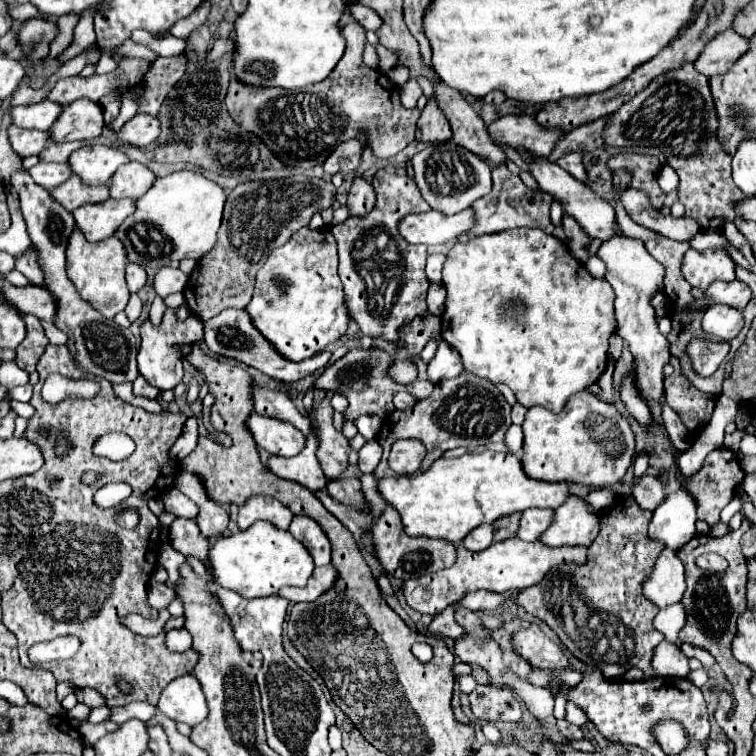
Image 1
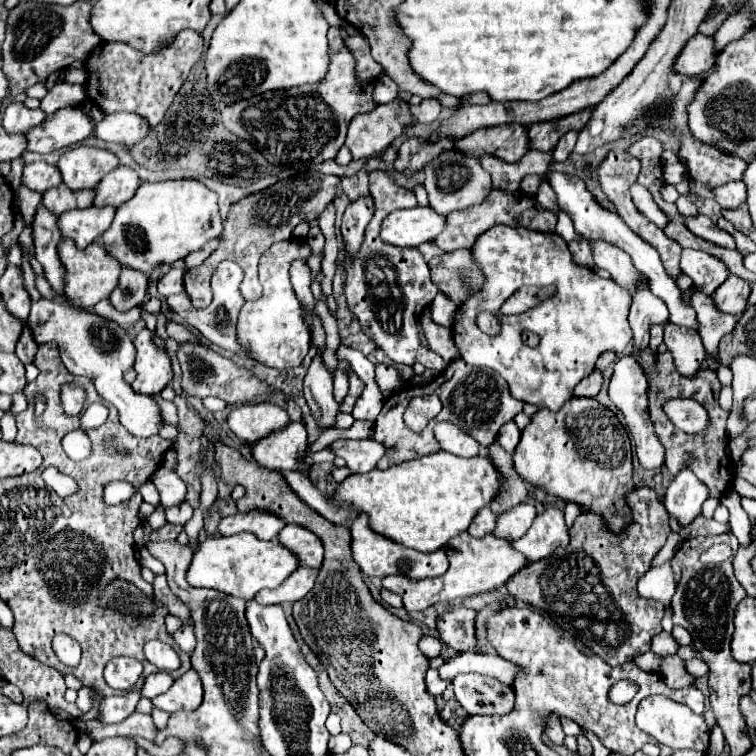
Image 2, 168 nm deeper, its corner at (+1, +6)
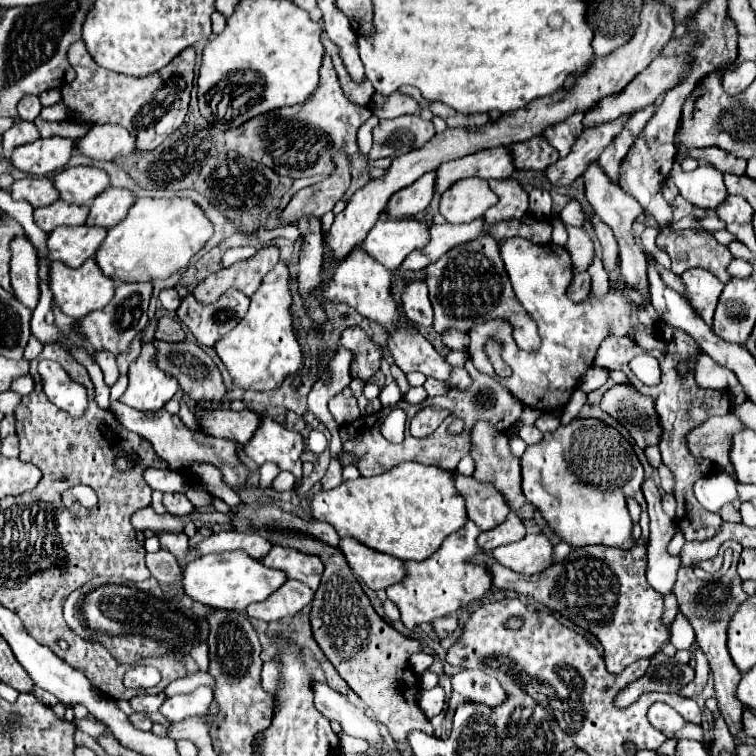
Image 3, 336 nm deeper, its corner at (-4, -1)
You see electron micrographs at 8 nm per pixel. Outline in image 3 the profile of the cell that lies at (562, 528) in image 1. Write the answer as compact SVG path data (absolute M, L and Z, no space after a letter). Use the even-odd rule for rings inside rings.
M527 535L517 543L509 543L503 547L497 547L491 551L491 557L495 557L503 567L533 575L551 565L553 547L545 535Z

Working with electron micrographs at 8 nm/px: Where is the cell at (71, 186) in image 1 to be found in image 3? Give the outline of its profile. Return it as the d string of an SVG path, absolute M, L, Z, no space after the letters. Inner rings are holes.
M55 201L49 207L41 207L35 209L33 219L37 223L39 229L43 229L45 233L51 233L53 229L61 227L61 225L83 225L87 219L87 205L71 205L71 203L63 203L63 201Z

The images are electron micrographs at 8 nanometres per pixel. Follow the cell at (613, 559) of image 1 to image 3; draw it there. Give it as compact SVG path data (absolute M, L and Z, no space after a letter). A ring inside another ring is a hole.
M637 545L631 551L619 551L619 549L611 549L611 547L583 547L579 551L571 551L563 559L563 563L547 567L545 571L535 573L531 577L521 575L521 573L513 573L511 569L501 567L499 563L495 563L495 559L491 559L489 553L479 553L471 559L475 559L475 563L485 565L489 569L494 587L515 591L521 595L529 595L529 591L531 591L531 597L535 601L543 603L551 611L555 609L557 613L561 613L569 621L575 621L581 629L591 631L601 641L601 645L605 649L603 657L605 657L607 669L611 673L623 671L629 663L633 663L641 657L653 657L661 649L665 639L669 637L669 629L663 627L663 623L661 623L663 595L659 595L645 579L645 567L647 567L647 547L645 545Z

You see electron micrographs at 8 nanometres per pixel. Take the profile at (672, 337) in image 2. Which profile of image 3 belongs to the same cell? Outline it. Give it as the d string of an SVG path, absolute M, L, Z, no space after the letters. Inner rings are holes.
M705 353L695 361L695 381L705 389L733 389L739 385L739 379L731 369L721 367Z

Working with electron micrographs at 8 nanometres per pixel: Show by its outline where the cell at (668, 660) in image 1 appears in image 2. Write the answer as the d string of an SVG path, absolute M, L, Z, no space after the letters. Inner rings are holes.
M660 632L660 634L654 636L654 640L652 640L652 652L654 652L656 656L660 656L660 658L670 656L670 654L676 654L678 648L680 648L680 644L678 644L678 642L674 640L674 636L668 634L668 632Z

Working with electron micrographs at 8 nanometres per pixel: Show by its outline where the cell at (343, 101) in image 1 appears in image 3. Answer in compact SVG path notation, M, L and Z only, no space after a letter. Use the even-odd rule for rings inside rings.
M323 57L323 65L319 71L319 87L313 97L299 107L283 107L279 111L271 111L267 115L259 115L245 123L245 127L237 127L225 133L225 145L229 151L263 163L273 169L277 175L285 175L291 179L297 177L313 177L313 175L331 175L333 161L331 155L335 151L345 151L347 155L355 155L359 151L357 131L371 117L369 107L355 107L345 99L339 81L335 77L335 69L331 57Z

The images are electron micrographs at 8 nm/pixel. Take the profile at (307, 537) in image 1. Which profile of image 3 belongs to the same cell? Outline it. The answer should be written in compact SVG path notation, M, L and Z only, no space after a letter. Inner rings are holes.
M271 547L271 551L261 561L265 567L279 569L287 575L287 579L297 579L313 591L317 591L319 587L323 563L315 555L305 555L291 547Z

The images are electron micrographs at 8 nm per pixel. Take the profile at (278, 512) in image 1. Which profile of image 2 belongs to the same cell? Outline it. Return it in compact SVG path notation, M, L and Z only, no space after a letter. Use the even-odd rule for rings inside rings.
M250 510L238 512L234 516L226 516L220 520L220 534L230 536L238 532L254 532L260 540L276 540L278 532L286 526L284 520L278 520L276 514L268 510Z

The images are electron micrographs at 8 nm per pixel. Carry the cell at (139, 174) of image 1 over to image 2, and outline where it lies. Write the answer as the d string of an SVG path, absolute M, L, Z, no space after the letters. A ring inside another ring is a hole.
M118 166L110 174L106 174L98 184L94 206L106 206L106 204L120 206L134 196L138 186L140 186L138 172L128 166Z

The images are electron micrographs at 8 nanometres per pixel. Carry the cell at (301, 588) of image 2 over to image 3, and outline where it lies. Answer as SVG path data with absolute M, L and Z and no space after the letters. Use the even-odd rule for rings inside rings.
M289 579L275 591L275 595L267 597L265 601L251 603L247 607L247 615L251 619L259 619L259 621L269 623L269 621L283 619L287 615L295 615L311 601L313 601L313 591L307 585Z

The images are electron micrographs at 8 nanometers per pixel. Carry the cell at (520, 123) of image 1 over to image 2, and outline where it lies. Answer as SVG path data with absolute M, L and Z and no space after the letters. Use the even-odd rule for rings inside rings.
M502 124L490 128L478 128L470 136L460 138L454 148L460 152L470 152L480 158L480 154L488 152L502 160L516 162L530 150L528 128L522 124Z

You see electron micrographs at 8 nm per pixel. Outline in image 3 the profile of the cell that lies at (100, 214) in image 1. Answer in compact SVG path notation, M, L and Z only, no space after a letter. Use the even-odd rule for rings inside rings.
M57 227L47 239L47 259L61 261L67 267L79 267L95 255L107 229L103 227Z

